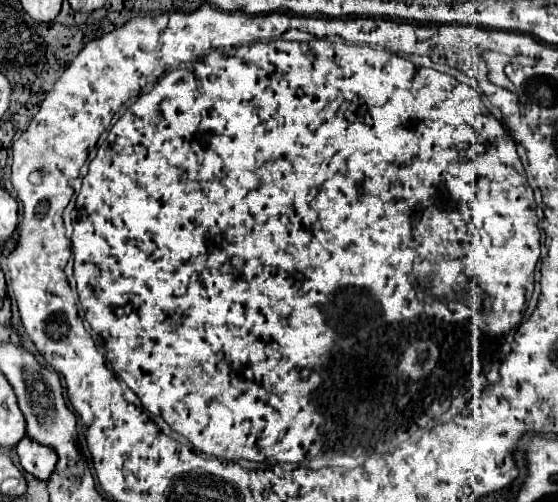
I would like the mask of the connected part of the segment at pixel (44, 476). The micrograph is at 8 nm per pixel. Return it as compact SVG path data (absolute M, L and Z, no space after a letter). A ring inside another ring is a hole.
M28 436L16 444L16 452L20 456L20 466L40 480L48 480L58 462L58 454L50 446L44 446Z

